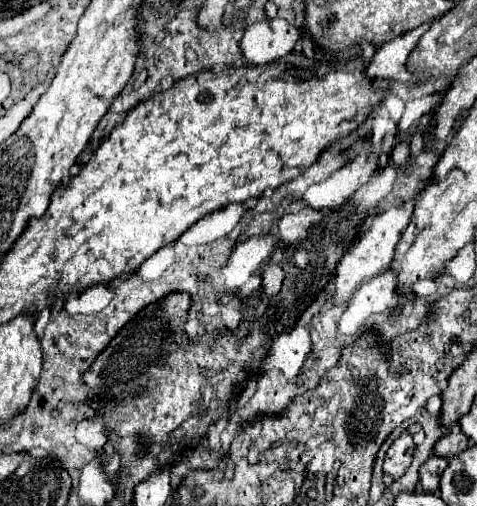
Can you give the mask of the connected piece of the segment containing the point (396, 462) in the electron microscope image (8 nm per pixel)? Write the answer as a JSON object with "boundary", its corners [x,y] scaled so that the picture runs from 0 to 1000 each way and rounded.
{"boundary":[[[845,854],[811,889],[811,901],[803,913],[803,933],[824,941],[828,949],[841,945],[866,909],[866,889],[870,889],[870,877],[866,877],[862,858]]]}

